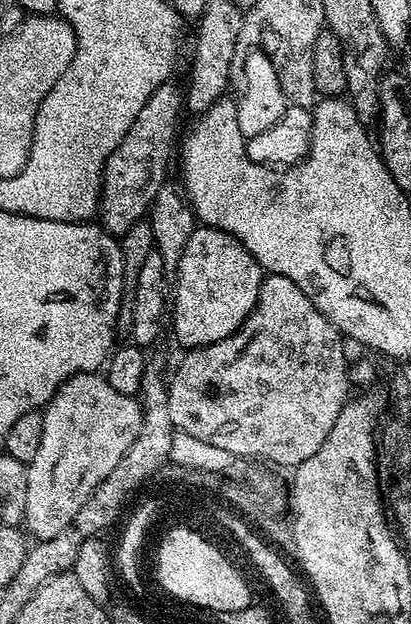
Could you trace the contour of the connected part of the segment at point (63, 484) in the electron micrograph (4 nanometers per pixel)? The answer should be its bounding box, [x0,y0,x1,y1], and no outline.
[23,372,142,541]

